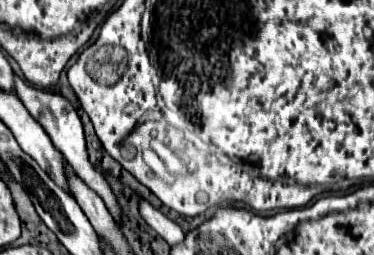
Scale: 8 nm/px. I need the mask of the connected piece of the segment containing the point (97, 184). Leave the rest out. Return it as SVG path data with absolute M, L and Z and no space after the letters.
M16 76L16 94L18 94L18 98L22 100L22 104L26 106L26 110L42 124L42 128L46 130L46 134L50 136L50 140L54 142L54 146L64 154L66 162L72 166L72 170L76 172L76 176L80 176L80 180L84 180L84 182L102 198L102 202L106 204L106 208L108 208L108 212L112 214L112 218L120 224L120 220L122 220L122 210L120 210L120 206L118 206L118 202L116 202L116 196L114 196L110 184L106 182L104 174L102 174L100 170L96 170L96 168L90 164L90 160L88 160L82 122L80 122L76 110L72 108L72 104L70 104L64 96L38 90L38 88L30 86L28 82L20 80L18 76Z

